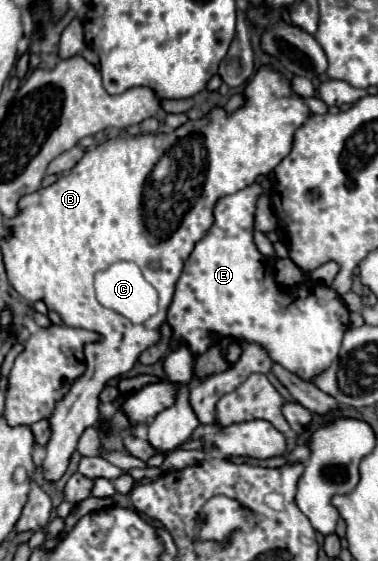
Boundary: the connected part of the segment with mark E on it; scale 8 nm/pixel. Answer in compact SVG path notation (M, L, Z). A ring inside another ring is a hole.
M254 183L242 193L216 201L214 223L184 263L168 307L166 321L172 327L170 349L188 343L192 355L202 355L212 345L212 333L234 337L240 343L264 347L274 363L310 381L338 355L342 335L350 325L348 309L340 295L324 283L306 281L296 287L282 287L276 281L272 263L256 249L252 237L256 203L264 193L262 185Z

